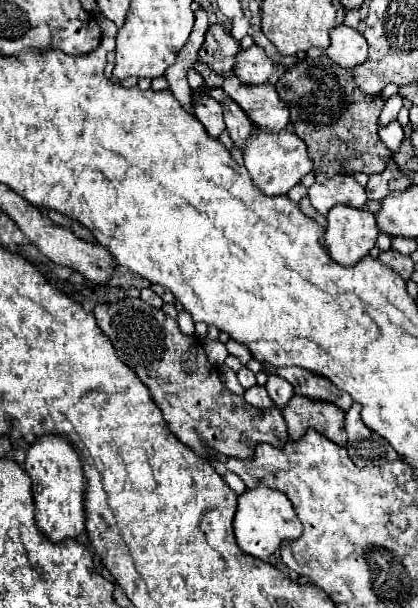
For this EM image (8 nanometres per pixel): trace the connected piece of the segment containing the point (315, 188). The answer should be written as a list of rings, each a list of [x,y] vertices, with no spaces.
[[[335,174],[323,184],[313,184],[309,188],[309,200],[319,214],[327,214],[335,204],[347,204],[353,208],[365,208],[367,194],[361,184],[351,174]]]

